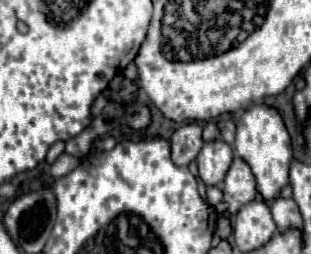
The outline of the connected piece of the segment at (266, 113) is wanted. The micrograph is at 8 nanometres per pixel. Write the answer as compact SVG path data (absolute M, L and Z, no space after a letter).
M267 105L249 107L237 121L235 149L239 157L251 167L257 181L257 191L263 195L263 199L271 201L279 197L281 189L289 185L289 165L291 165L293 155L291 155L291 137L277 109L271 109Z

